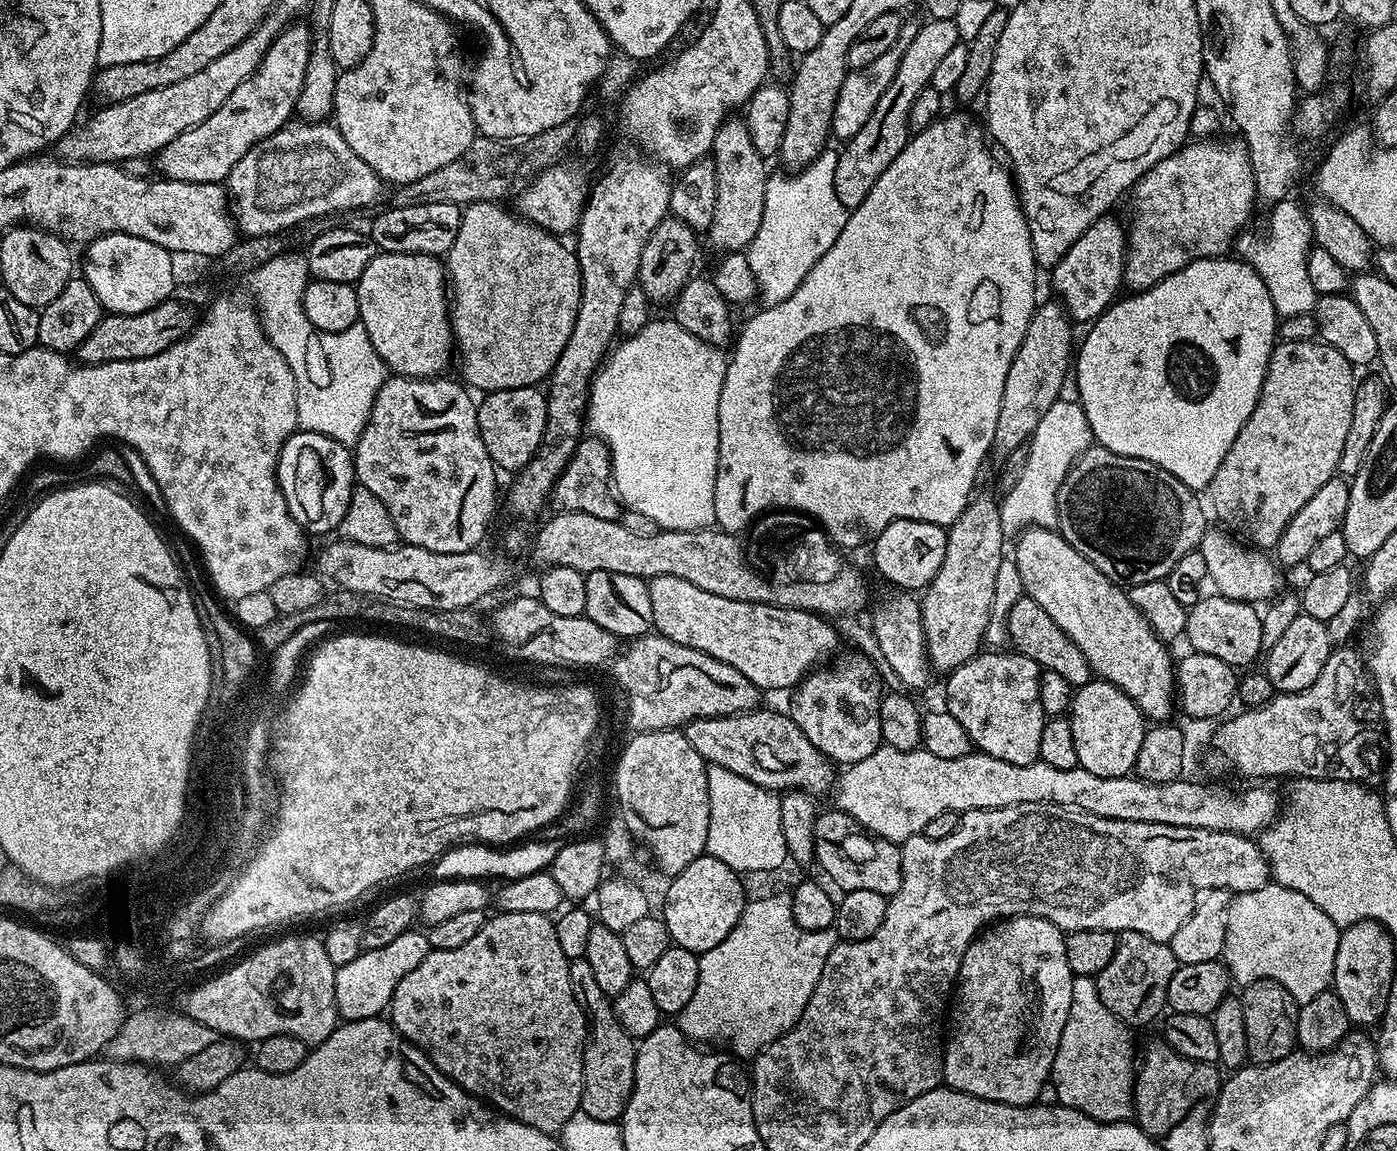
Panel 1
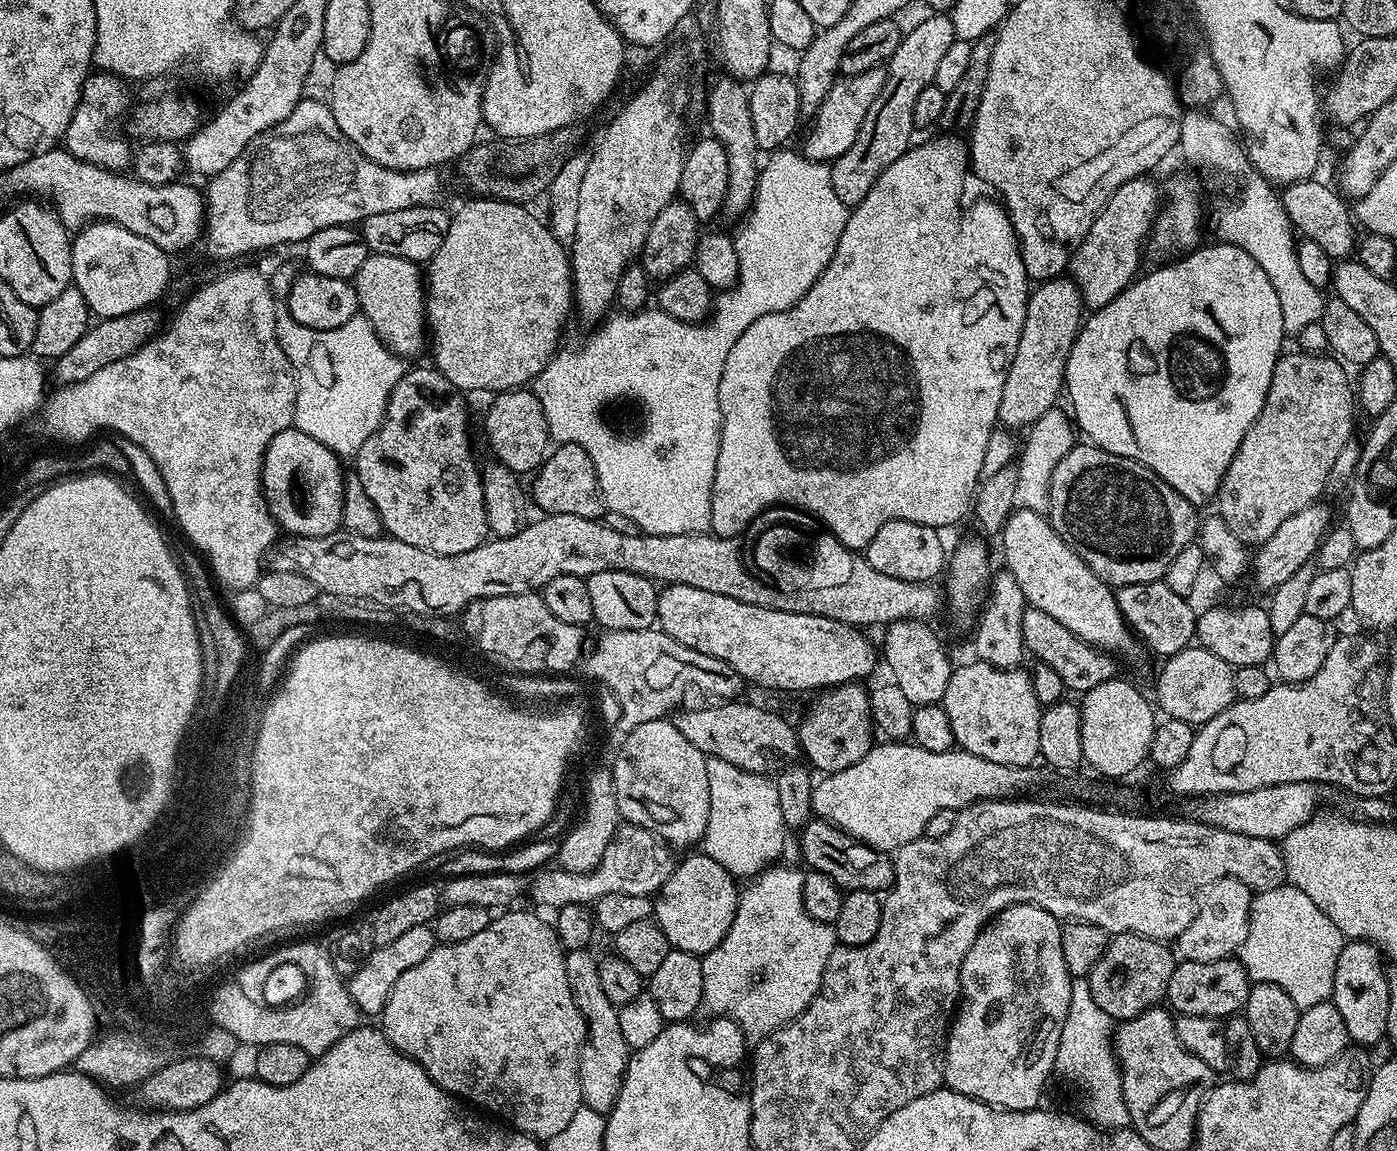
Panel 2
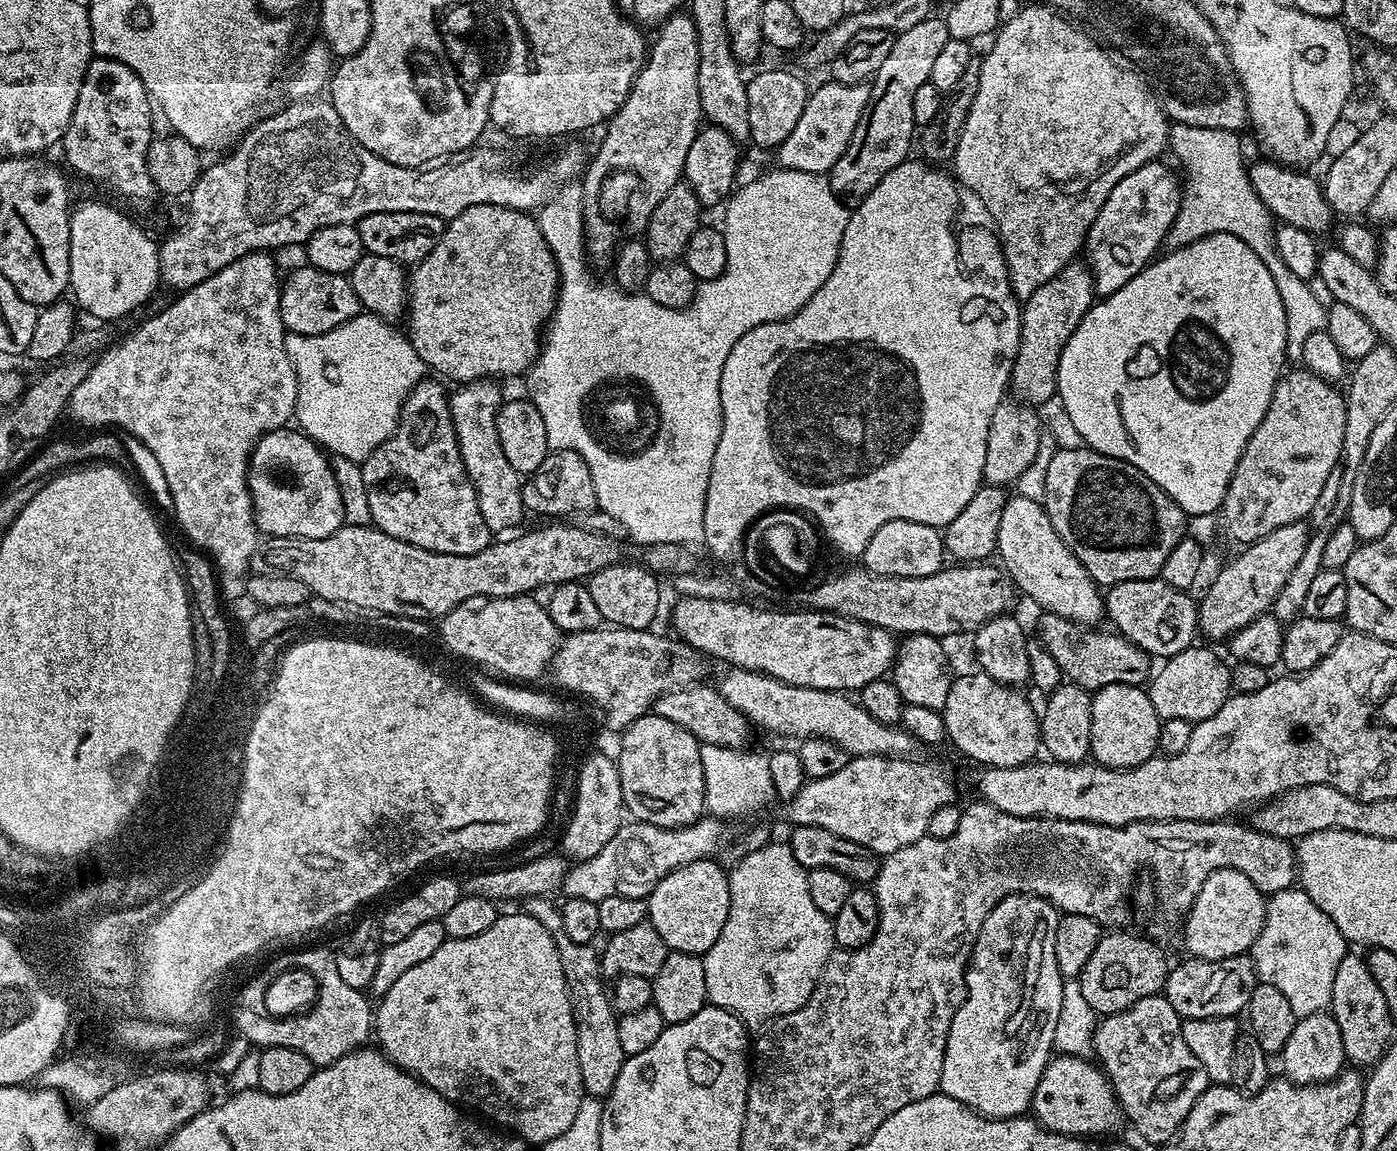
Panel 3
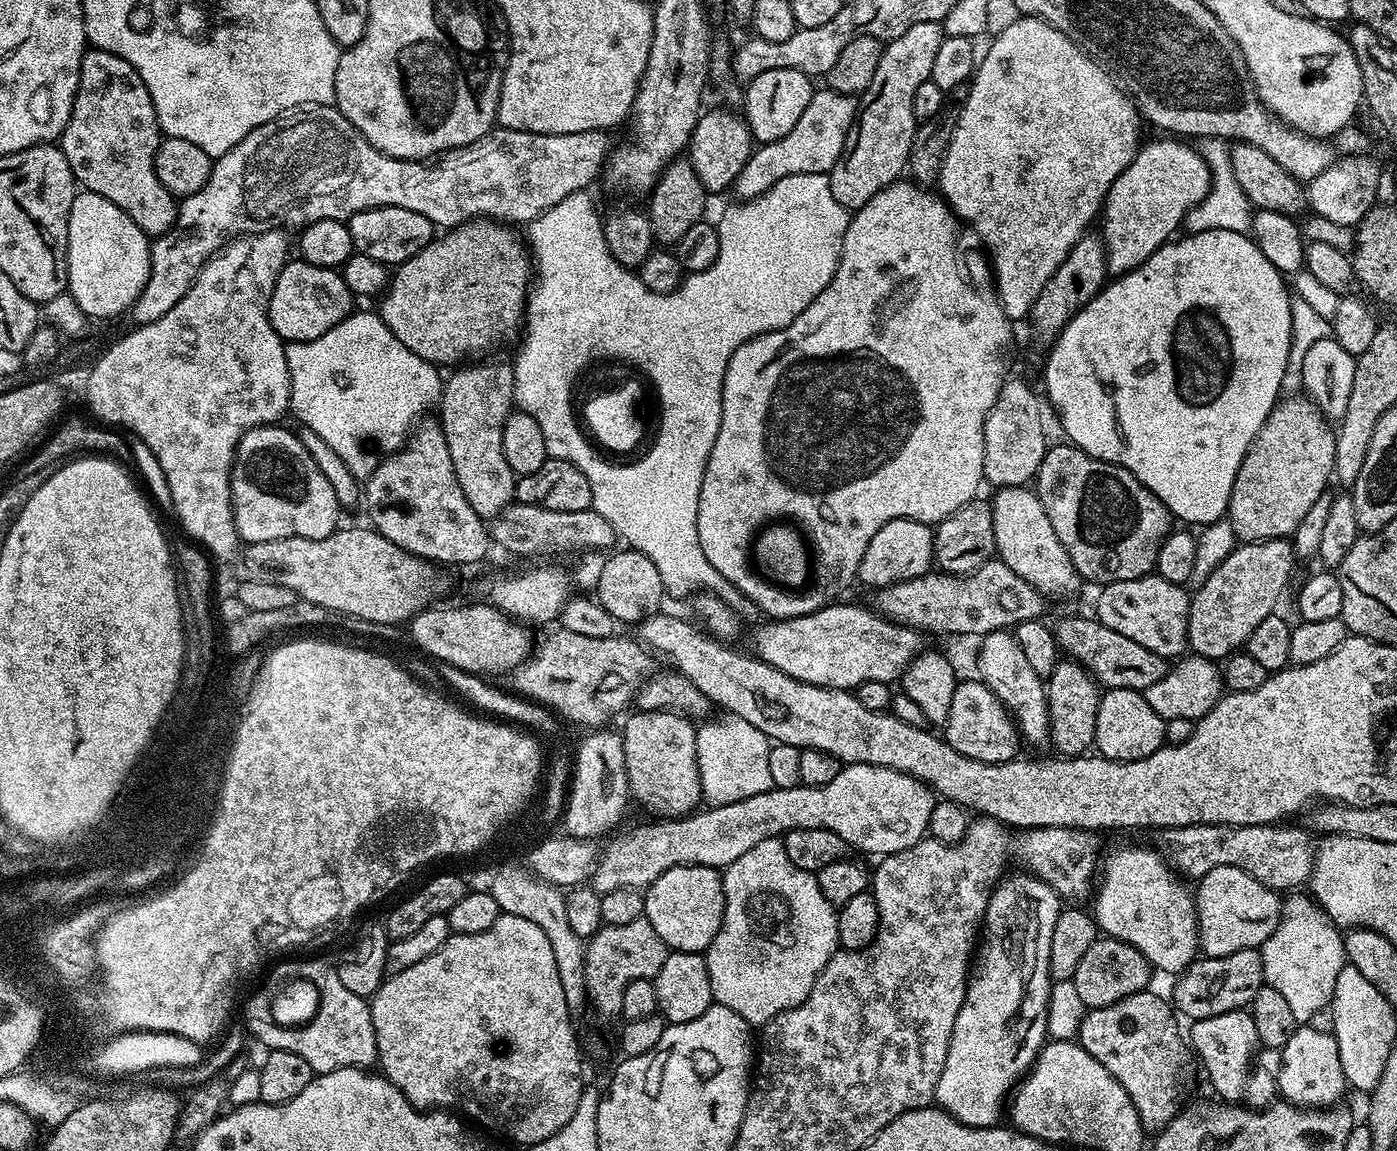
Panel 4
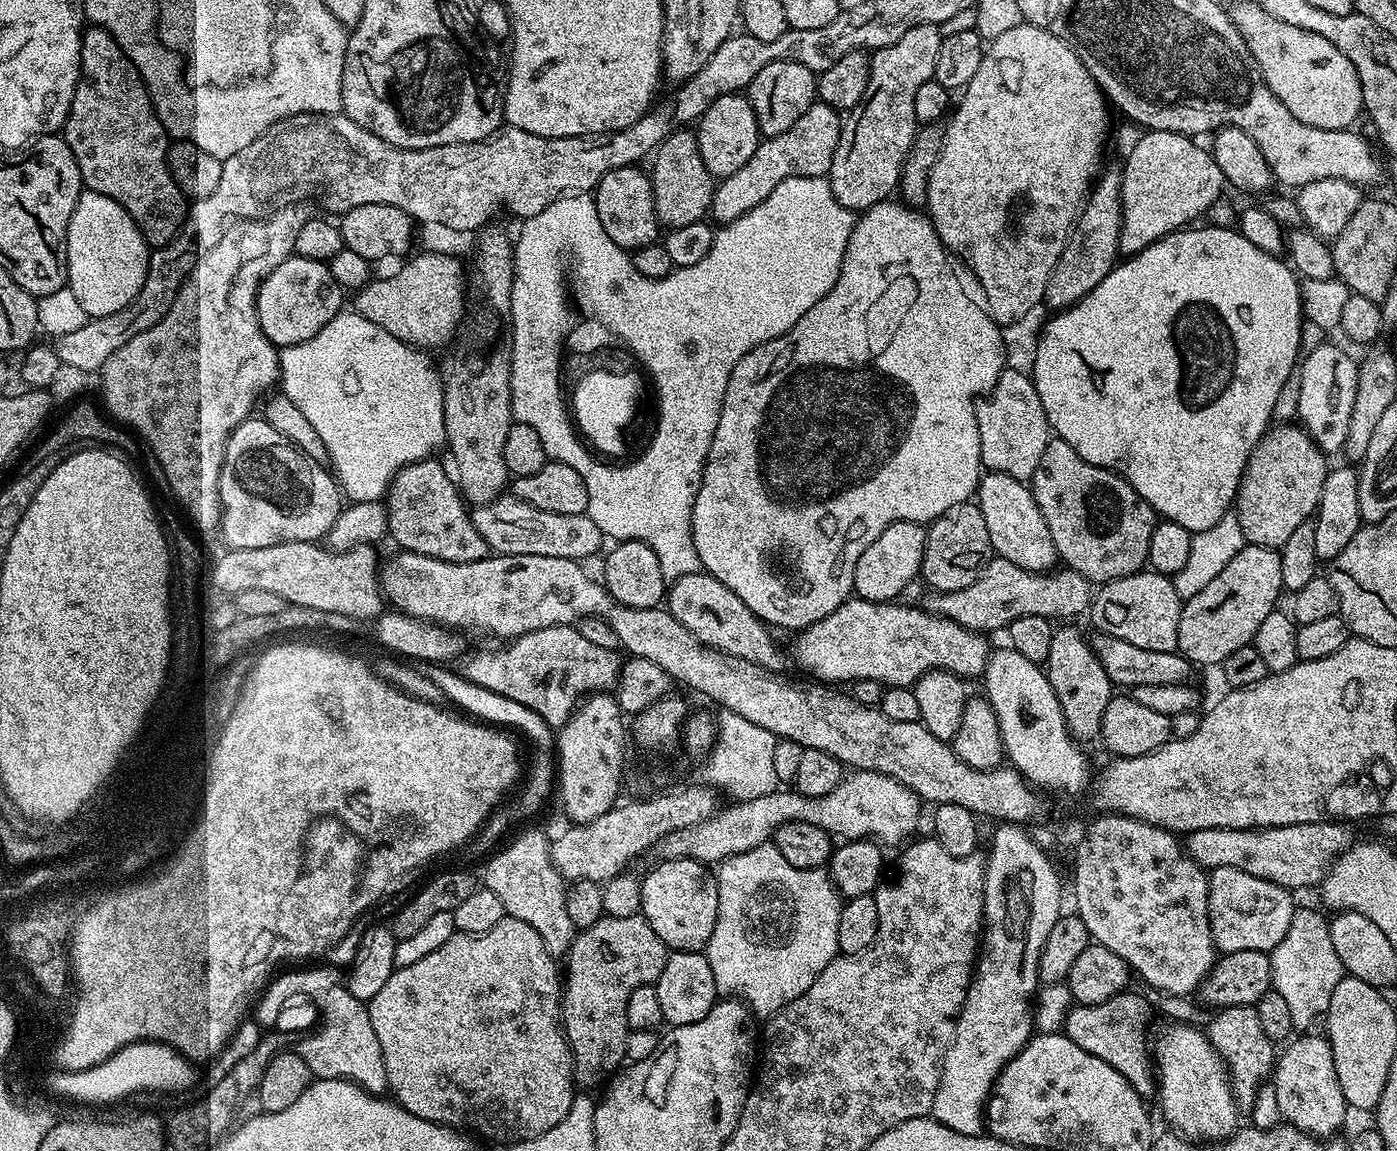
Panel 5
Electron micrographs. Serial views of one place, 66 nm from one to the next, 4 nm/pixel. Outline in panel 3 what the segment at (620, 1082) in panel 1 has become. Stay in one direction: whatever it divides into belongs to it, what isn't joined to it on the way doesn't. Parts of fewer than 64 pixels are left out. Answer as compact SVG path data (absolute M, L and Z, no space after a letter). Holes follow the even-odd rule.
M534 896L525 899L522 908L529 916L538 918L546 930L550 930L558 946L558 958L562 962L562 974L566 978L572 1013L576 1019L576 1053L584 1091L590 1096L607 1098L614 1090L614 1082L618 1082L618 1070L622 1070L626 1059L618 1039L618 1013L612 1007L612 998L606 984L604 988L606 980L600 967L600 952L592 944L574 942L566 936L560 909L550 901L542 896Z

